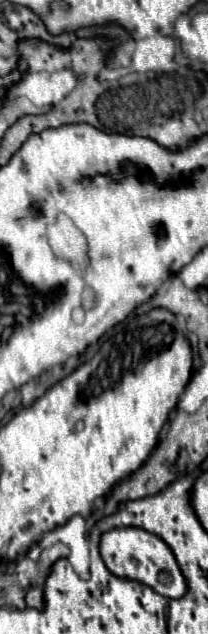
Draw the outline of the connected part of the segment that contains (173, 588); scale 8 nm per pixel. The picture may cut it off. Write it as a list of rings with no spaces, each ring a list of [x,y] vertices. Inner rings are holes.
[[[115,528],[105,532],[101,536],[101,556],[115,576],[139,580],[167,598],[181,598],[187,592],[187,580],[177,564],[173,550],[159,536],[143,528]],[[163,574],[167,574],[169,580],[163,580]]]

